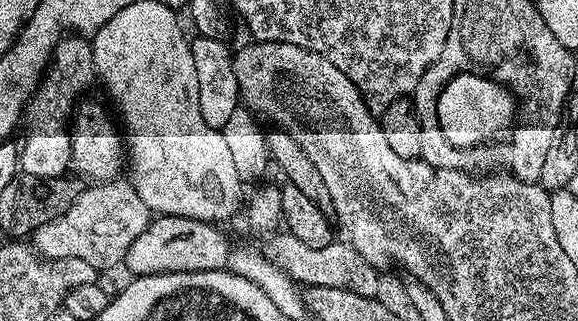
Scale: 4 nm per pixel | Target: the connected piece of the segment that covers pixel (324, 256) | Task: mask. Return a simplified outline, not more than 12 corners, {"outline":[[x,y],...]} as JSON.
{"outline":[[289,233],[264,254],[303,288],[368,298],[379,268],[349,242],[312,249]]}

